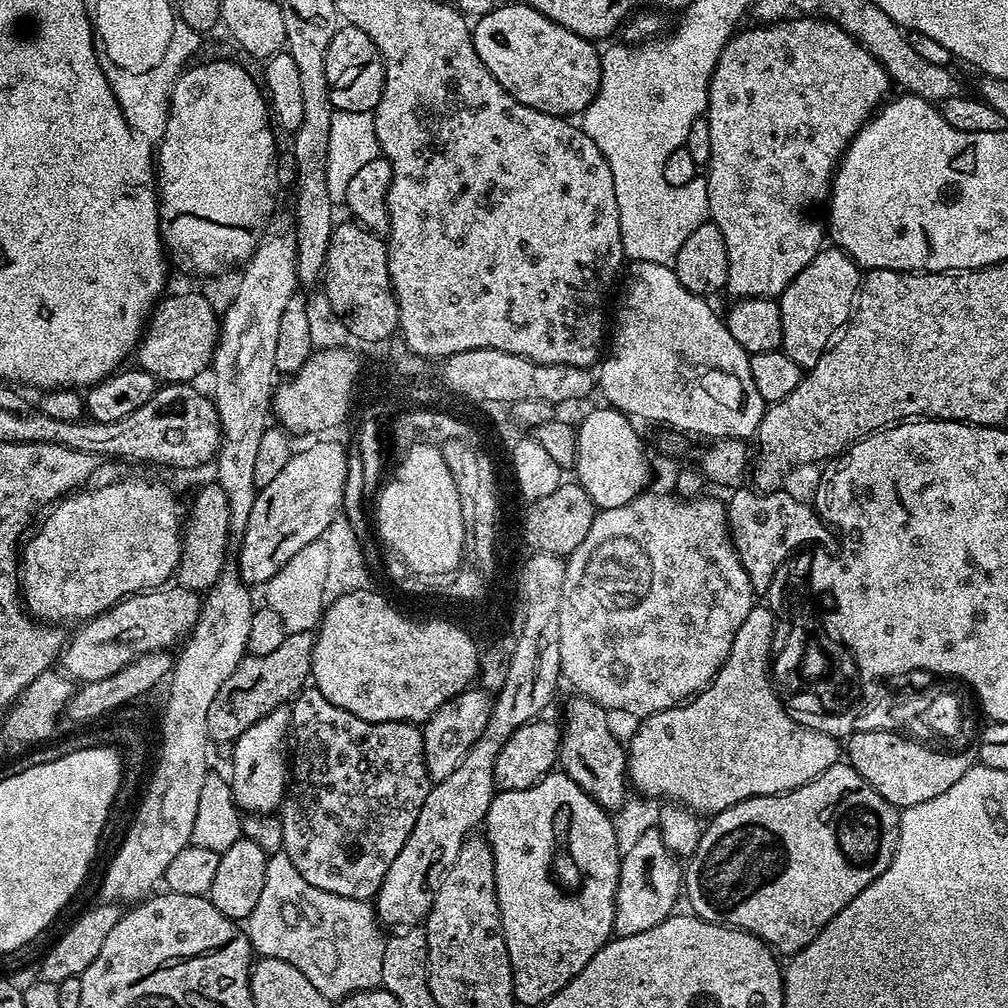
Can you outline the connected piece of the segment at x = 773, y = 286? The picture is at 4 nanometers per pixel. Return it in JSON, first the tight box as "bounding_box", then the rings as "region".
{"bounding_box":[706,16,890,298],"region":[[[797,16],[797,17],[795,17],[795,18],[789,18],[789,19],[787,19],[787,20],[778,20],[778,21],[775,21],[775,22],[772,22],[772,23],[769,23],[769,24],[768,24],[768,25],[767,25],[767,26],[756,26],[756,27],[760,27],[760,28],[748,28],[748,29],[746,29],[746,30],[745,30],[745,32],[743,32],[743,30],[740,30],[740,31],[737,31],[737,32],[736,32],[736,33],[735,33],[735,34],[733,34],[733,35],[732,35],[732,36],[731,36],[731,38],[730,38],[730,39],[729,39],[729,40],[728,40],[728,41],[727,41],[727,42],[726,42],[726,46],[725,46],[725,47],[724,47],[724,49],[723,49],[723,50],[722,50],[722,51],[721,51],[721,52],[720,52],[720,57],[719,57],[719,58],[718,58],[718,62],[717,62],[717,63],[716,63],[716,65],[715,65],[715,66],[714,66],[714,74],[713,74],[713,75],[712,75],[712,77],[711,77],[711,78],[710,78],[710,86],[709,86],[709,87],[708,87],[708,106],[707,106],[707,109],[706,109],[706,119],[707,119],[707,122],[708,122],[708,125],[709,125],[709,126],[710,126],[710,158],[709,158],[709,159],[708,159],[708,162],[707,162],[707,165],[706,165],[706,171],[708,171],[708,173],[706,173],[706,179],[707,179],[707,182],[708,182],[708,215],[709,215],[709,217],[710,217],[710,220],[711,220],[711,223],[713,223],[713,224],[716,224],[716,225],[717,225],[717,226],[718,226],[718,230],[722,230],[722,238],[723,238],[723,239],[724,239],[724,241],[725,241],[725,242],[726,242],[726,254],[727,254],[727,255],[728,255],[728,283],[727,283],[727,285],[726,285],[726,292],[727,292],[727,295],[729,295],[729,294],[730,294],[730,295],[732,295],[732,298],[743,298],[743,297],[746,297],[746,296],[766,296],[766,297],[769,297],[769,298],[779,298],[779,297],[780,297],[780,295],[782,295],[782,293],[783,293],[783,292],[784,292],[784,291],[785,291],[785,290],[786,290],[786,286],[790,286],[790,282],[794,282],[794,278],[798,278],[798,274],[802,274],[802,270],[806,270],[806,266],[810,266],[810,262],[811,262],[811,261],[812,261],[812,260],[813,260],[813,259],[814,259],[814,257],[815,257],[815,256],[816,256],[816,255],[817,255],[817,254],[818,254],[818,253],[820,253],[820,250],[821,250],[821,248],[823,248],[823,247],[825,247],[825,244],[826,244],[826,224],[825,224],[825,221],[824,221],[824,220],[823,220],[823,219],[822,219],[822,213],[823,213],[823,212],[824,212],[824,211],[825,211],[825,208],[826,208],[826,205],[827,205],[827,203],[828,203],[828,198],[829,198],[829,195],[830,195],[830,193],[831,193],[831,191],[832,191],[832,178],[833,178],[833,176],[835,176],[835,175],[836,175],[836,169],[837,169],[837,167],[838,167],[838,165],[839,165],[839,163],[840,163],[840,159],[841,159],[841,158],[843,158],[843,157],[844,157],[844,151],[845,151],[845,150],[847,150],[847,148],[848,148],[848,144],[849,144],[849,143],[850,143],[850,141],[852,141],[852,139],[854,139],[854,138],[855,138],[855,137],[856,137],[856,135],[857,135],[857,134],[858,134],[858,130],[862,130],[862,126],[863,126],[863,125],[864,125],[864,124],[865,124],[865,123],[866,123],[866,122],[867,122],[867,121],[868,121],[868,120],[869,120],[869,119],[870,119],[870,118],[871,118],[871,117],[872,117],[872,116],[875,116],[875,115],[876,115],[876,113],[877,113],[877,111],[878,111],[878,109],[879,109],[879,108],[880,108],[880,107],[881,107],[881,105],[883,105],[883,104],[884,104],[884,103],[885,103],[885,101],[887,101],[887,100],[888,100],[888,99],[889,99],[889,96],[890,96],[890,93],[888,93],[888,86],[889,86],[889,88],[890,88],[890,77],[889,77],[889,75],[888,75],[888,72],[887,72],[887,71],[886,71],[886,69],[884,69],[884,68],[883,68],[883,66],[881,66],[881,65],[880,65],[880,63],[879,63],[879,62],[877,62],[877,61],[876,61],[876,59],[875,59],[875,58],[873,58],[873,56],[871,56],[871,55],[870,55],[870,54],[869,54],[869,53],[868,53],[868,52],[867,52],[867,51],[866,51],[866,49],[865,49],[865,48],[863,48],[863,46],[862,46],[862,45],[861,45],[861,44],[859,44],[859,43],[858,43],[858,42],[857,42],[857,41],[856,41],[856,39],[855,39],[855,38],[853,38],[853,36],[851,36],[851,35],[850,35],[850,34],[846,34],[846,30],[842,30],[842,29],[841,29],[841,28],[840,28],[840,27],[839,27],[839,26],[837,26],[837,24],[834,24],[834,23],[832,23],[832,21],[830,21],[830,20],[822,20],[822,19],[819,19],[819,18],[817,18],[817,17],[814,17],[814,16]]]}

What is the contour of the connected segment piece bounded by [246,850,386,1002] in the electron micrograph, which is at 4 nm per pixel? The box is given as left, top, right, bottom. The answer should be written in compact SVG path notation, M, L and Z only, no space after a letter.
M282 850L268 857L266 886L262 886L262 898L258 898L258 906L254 906L248 916L246 931L253 953L290 962L294 970L302 970L302 974L306 974L306 979L310 986L314 986L314 990L318 990L330 1001L339 1002L356 992L381 987L386 938L384 934L380 934L382 925L376 918L375 907L367 900L347 900L338 894L318 890L318 886L310 886L310 882L306 882L306 878L302 878L302 874L294 870L294 862L290 862L290 858Z

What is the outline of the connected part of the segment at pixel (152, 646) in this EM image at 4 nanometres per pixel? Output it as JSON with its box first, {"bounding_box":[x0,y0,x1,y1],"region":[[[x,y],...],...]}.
{"bounding_box":[62,586,201,684],"region":[[[161,586],[125,596],[113,608],[77,627],[80,629],[76,637],[69,644],[67,641],[62,652],[64,675],[80,684],[98,682],[110,678],[110,674],[118,674],[118,670],[147,652],[175,649],[198,622],[201,603],[197,593],[179,586]]]}

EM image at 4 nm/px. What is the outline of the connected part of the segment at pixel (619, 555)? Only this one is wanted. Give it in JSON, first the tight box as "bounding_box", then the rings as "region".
{"bounding_box":[560,490,754,718],"region":[[[652,490],[636,496],[626,506],[614,510],[597,511],[594,523],[583,540],[582,546],[567,557],[564,566],[564,589],[560,607],[560,670],[565,681],[576,687],[579,695],[601,704],[604,708],[616,712],[629,712],[632,716],[643,718],[653,716],[662,710],[675,708],[677,704],[692,699],[697,692],[711,684],[720,672],[720,667],[728,660],[734,634],[738,626],[746,622],[746,614],[754,607],[754,593],[750,578],[742,566],[732,545],[732,535],[728,532],[728,514],[726,504],[721,500],[704,500],[705,498],[681,498],[679,495],[655,496]]]}

